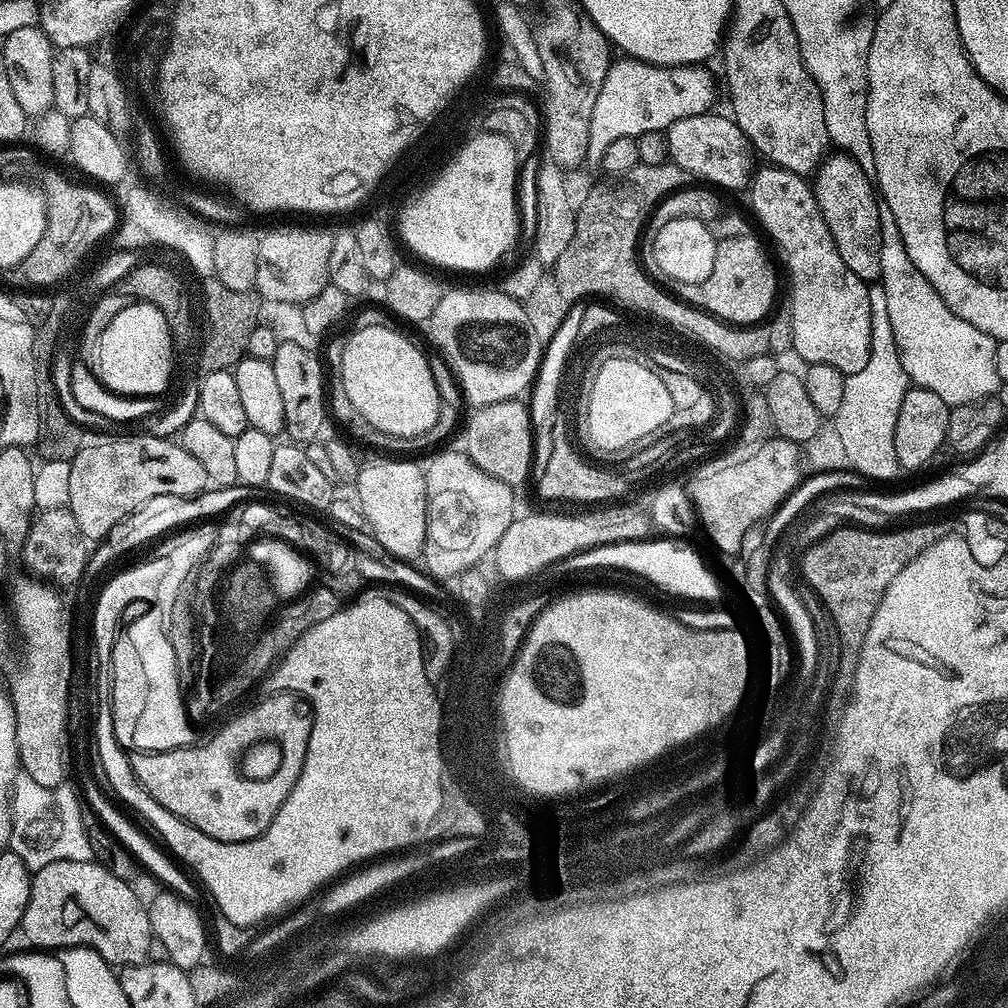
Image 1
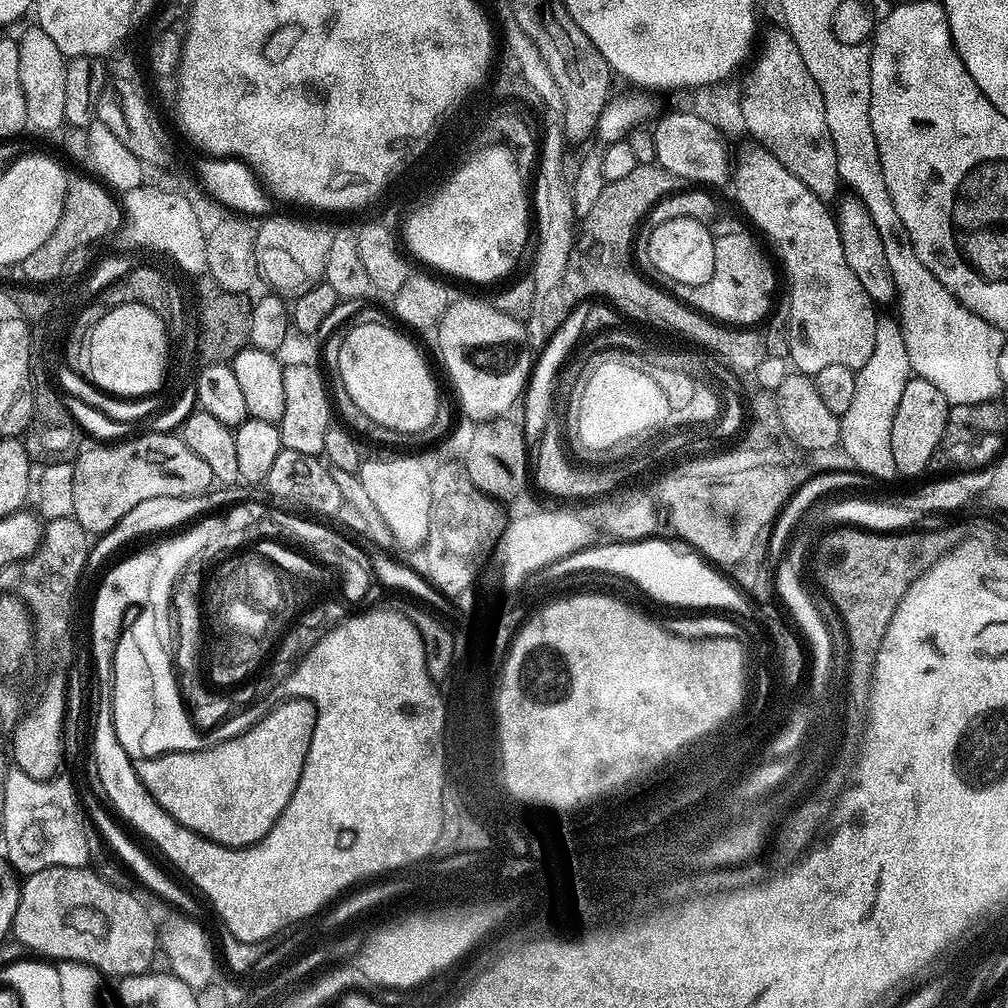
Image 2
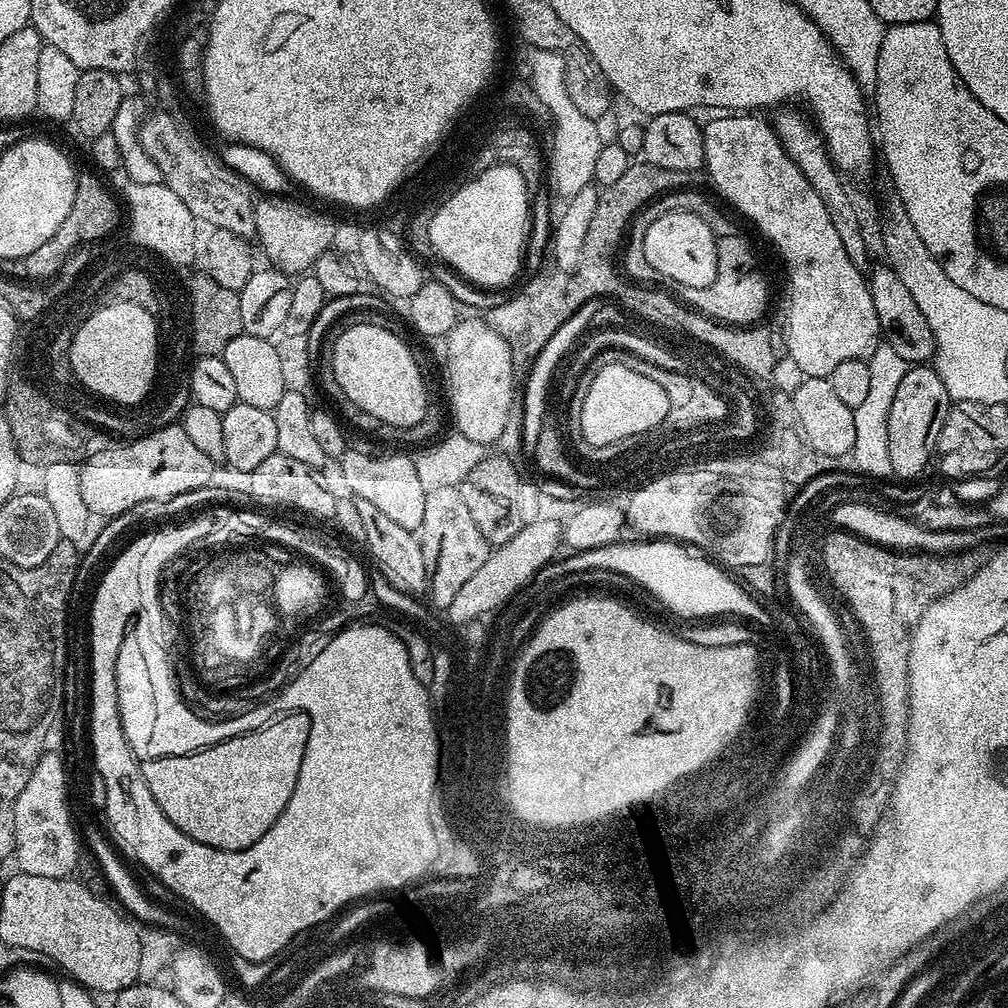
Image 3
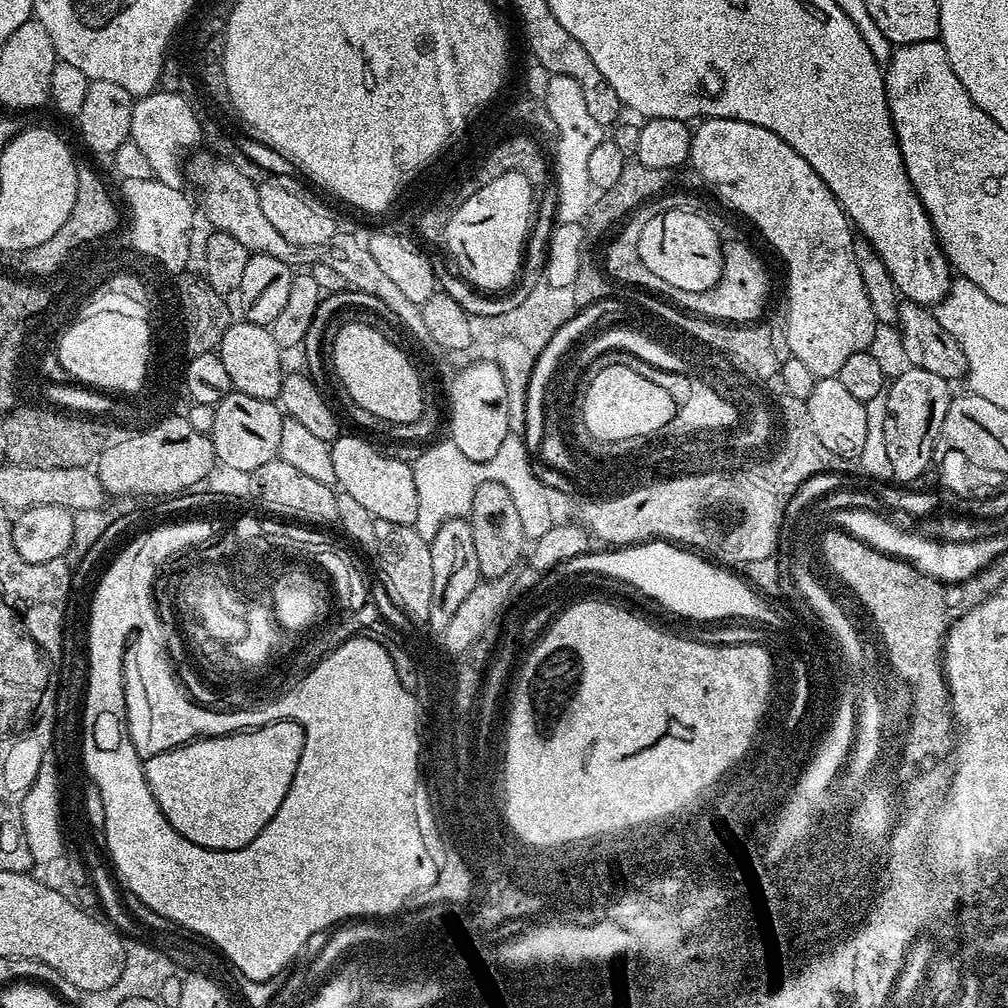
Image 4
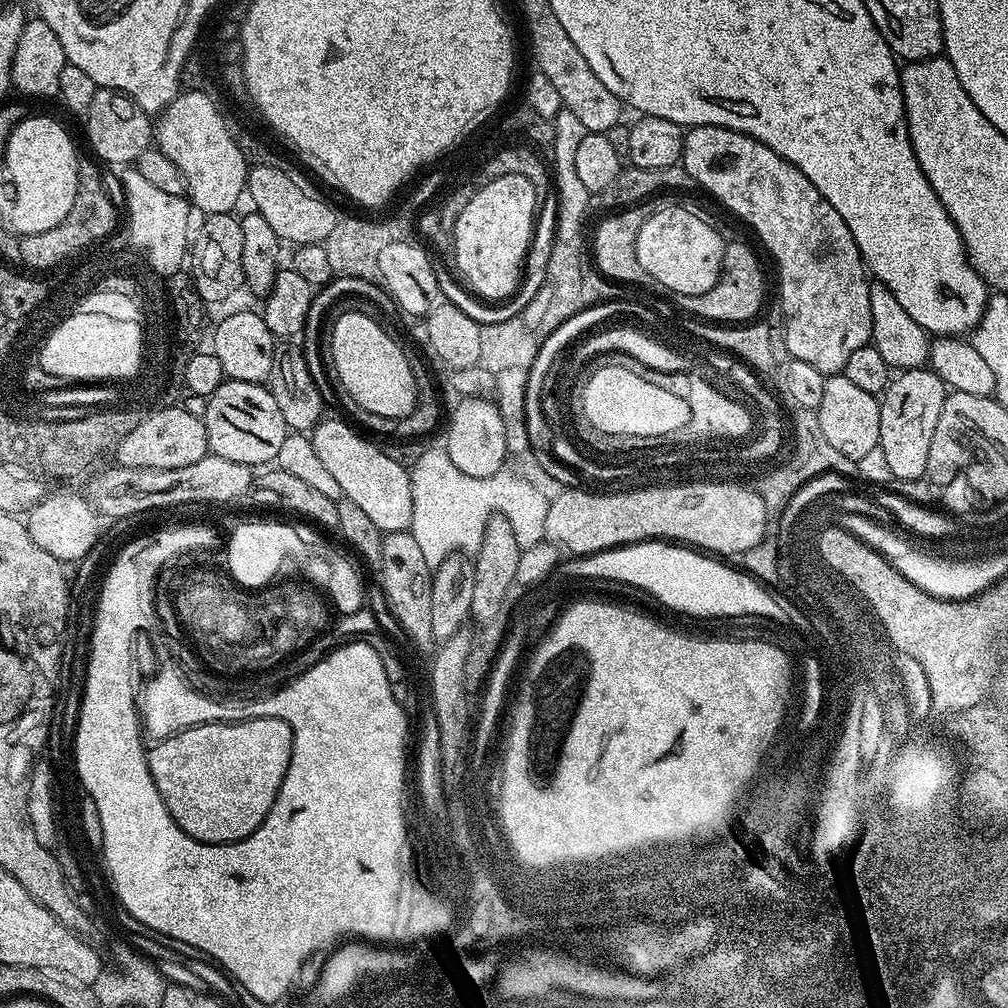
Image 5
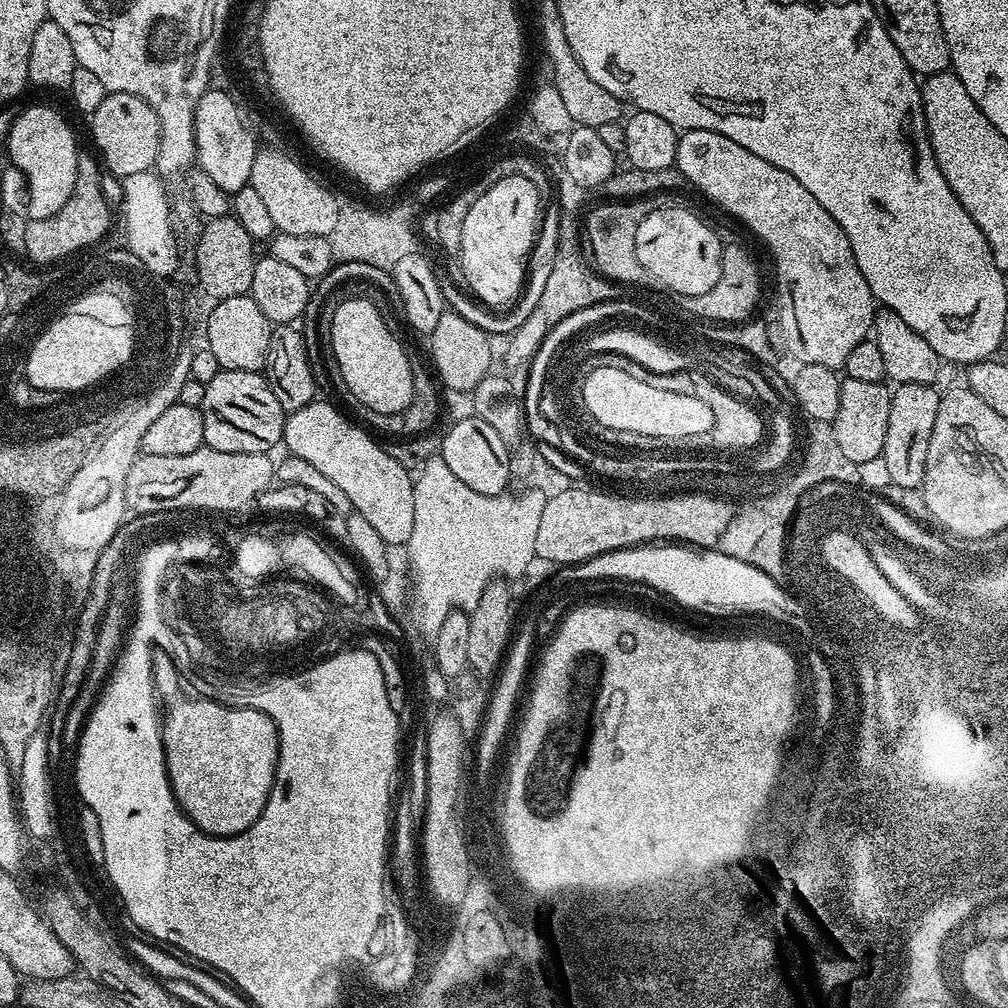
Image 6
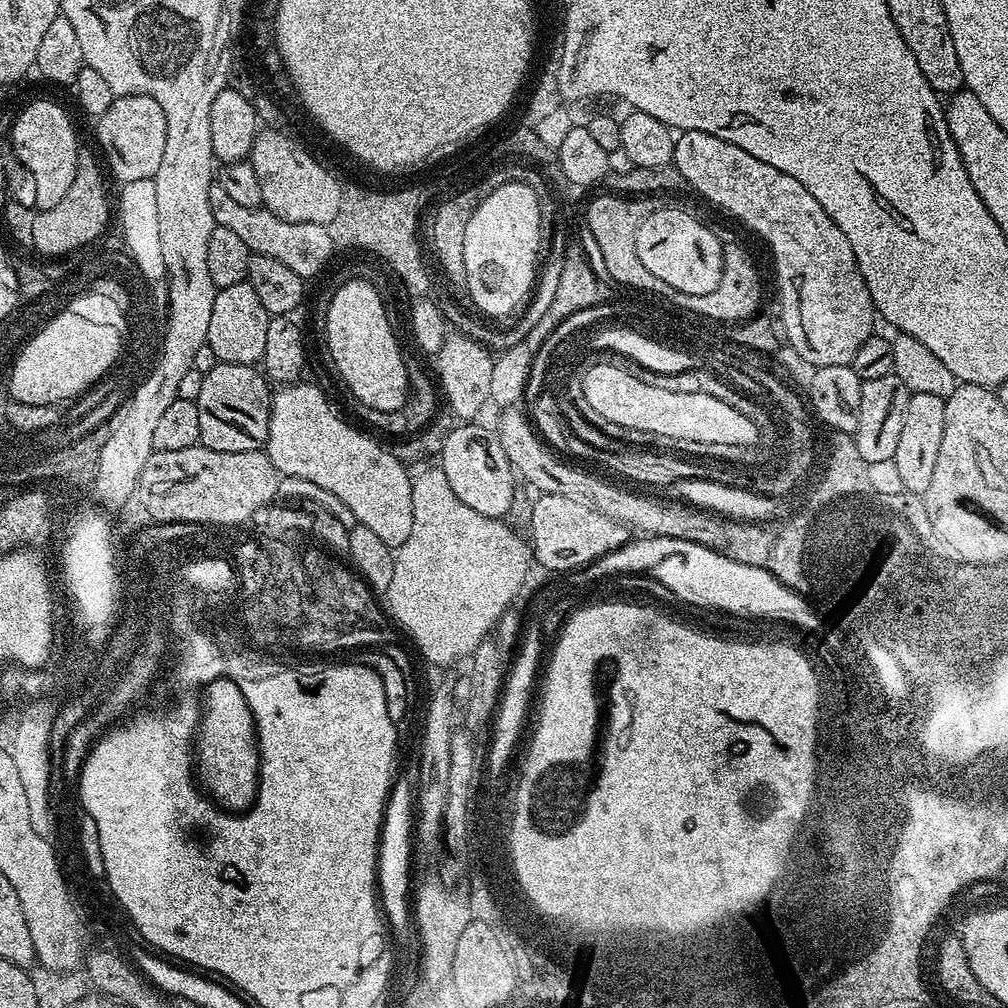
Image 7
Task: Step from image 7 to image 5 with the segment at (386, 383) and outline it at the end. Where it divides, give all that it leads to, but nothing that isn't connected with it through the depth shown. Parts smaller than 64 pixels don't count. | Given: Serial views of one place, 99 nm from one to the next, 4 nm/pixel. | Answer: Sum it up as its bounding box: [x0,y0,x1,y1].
[332,312,415,420]

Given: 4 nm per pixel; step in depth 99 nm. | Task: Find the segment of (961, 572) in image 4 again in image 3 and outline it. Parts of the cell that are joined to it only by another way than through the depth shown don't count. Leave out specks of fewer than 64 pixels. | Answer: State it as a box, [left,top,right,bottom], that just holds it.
[830,503,986,554]

